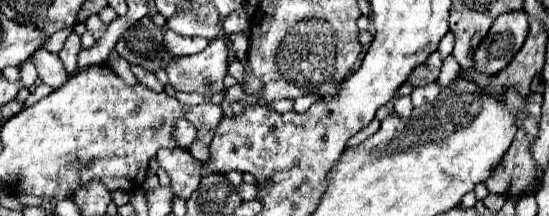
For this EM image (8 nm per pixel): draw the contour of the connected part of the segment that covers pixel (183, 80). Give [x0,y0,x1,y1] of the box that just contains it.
[165,38,227,94]

